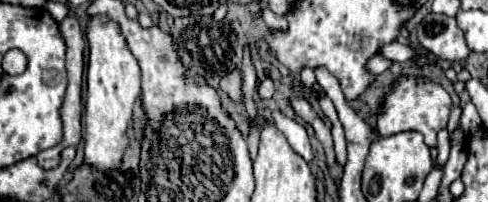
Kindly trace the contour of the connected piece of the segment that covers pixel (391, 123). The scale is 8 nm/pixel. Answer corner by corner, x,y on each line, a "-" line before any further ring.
401,79
401,81
393,83
393,89
385,97
383,105
385,105
385,111
381,115
377,115
379,135
385,137
385,135
395,135
399,131
415,129
415,131
425,135
425,143
429,147
435,147
437,131
441,127
445,127
447,119
449,119
451,97
441,85
437,85
433,81
427,81
427,79

